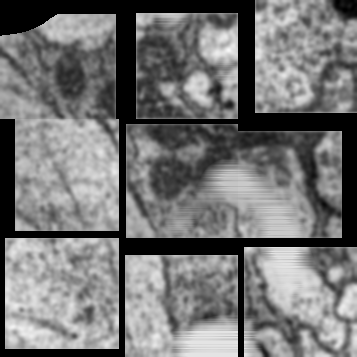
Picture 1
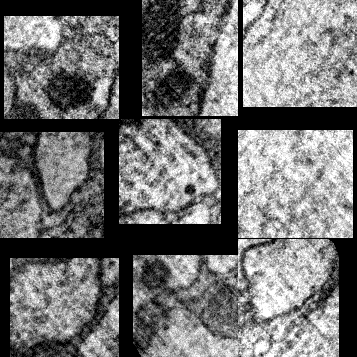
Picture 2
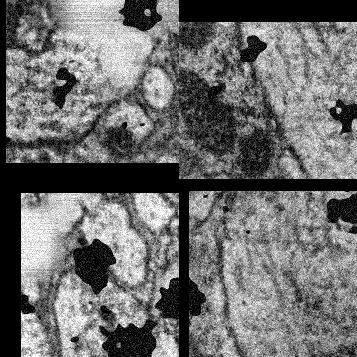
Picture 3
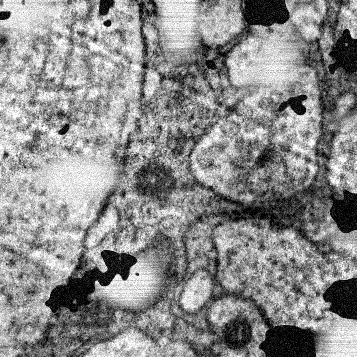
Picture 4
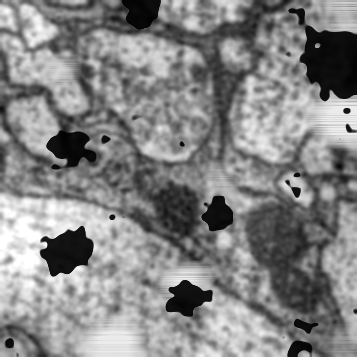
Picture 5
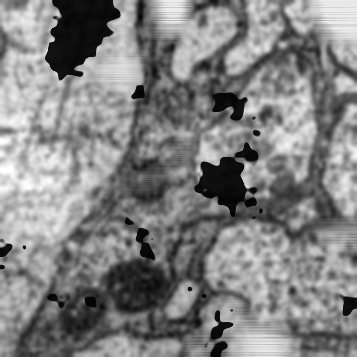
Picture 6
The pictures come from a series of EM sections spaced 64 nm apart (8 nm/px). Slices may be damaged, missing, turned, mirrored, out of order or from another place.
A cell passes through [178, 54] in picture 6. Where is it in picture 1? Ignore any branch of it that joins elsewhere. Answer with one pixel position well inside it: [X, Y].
[281, 355]

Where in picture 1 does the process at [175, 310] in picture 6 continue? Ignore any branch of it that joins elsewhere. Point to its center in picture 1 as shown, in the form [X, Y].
[199, 84]

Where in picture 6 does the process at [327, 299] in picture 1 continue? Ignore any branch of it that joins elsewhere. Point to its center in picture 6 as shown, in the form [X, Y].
[265, 25]

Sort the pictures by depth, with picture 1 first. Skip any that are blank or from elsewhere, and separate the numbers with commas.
1, 2, 3, 4, 5, 6

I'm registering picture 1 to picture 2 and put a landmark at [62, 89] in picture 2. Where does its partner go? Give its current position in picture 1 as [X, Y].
[173, 175]

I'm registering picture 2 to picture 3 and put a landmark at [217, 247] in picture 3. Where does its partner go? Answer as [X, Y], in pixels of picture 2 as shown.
[260, 343]

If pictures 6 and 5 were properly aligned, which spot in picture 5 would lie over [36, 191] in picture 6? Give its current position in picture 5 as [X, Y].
[169, 321]

